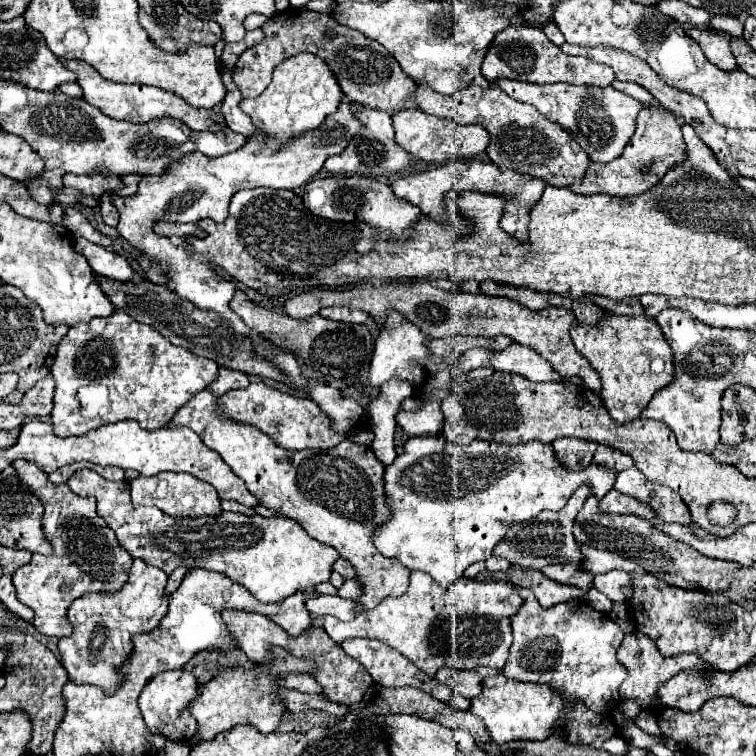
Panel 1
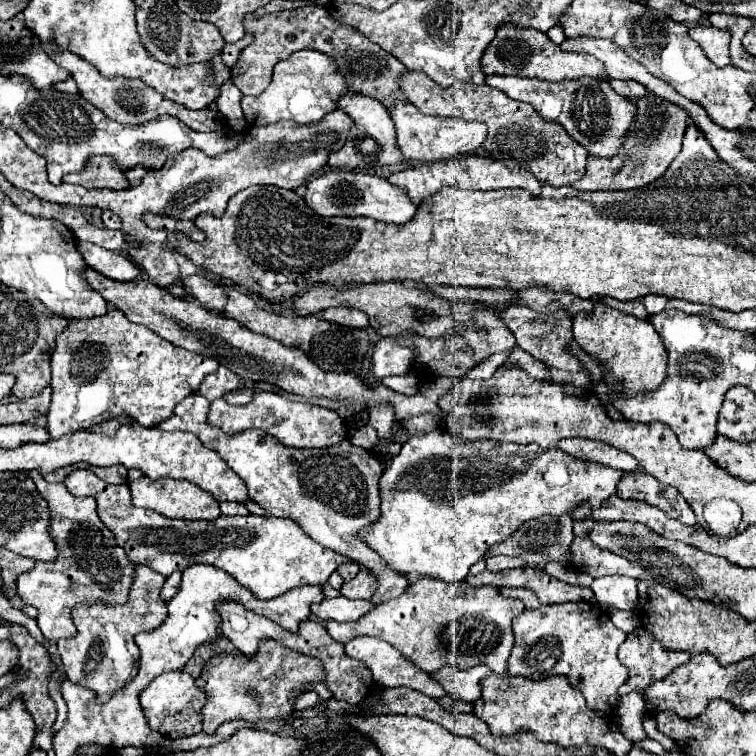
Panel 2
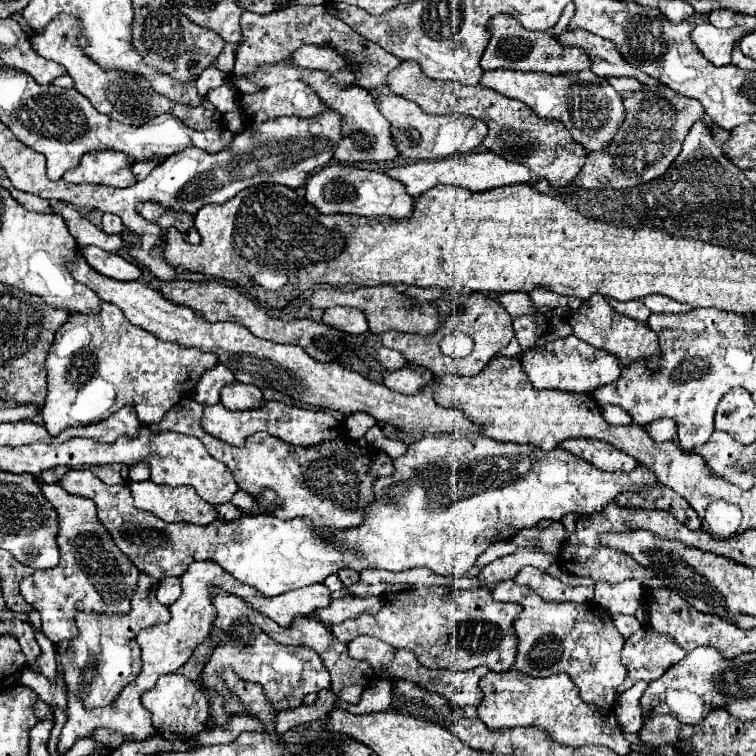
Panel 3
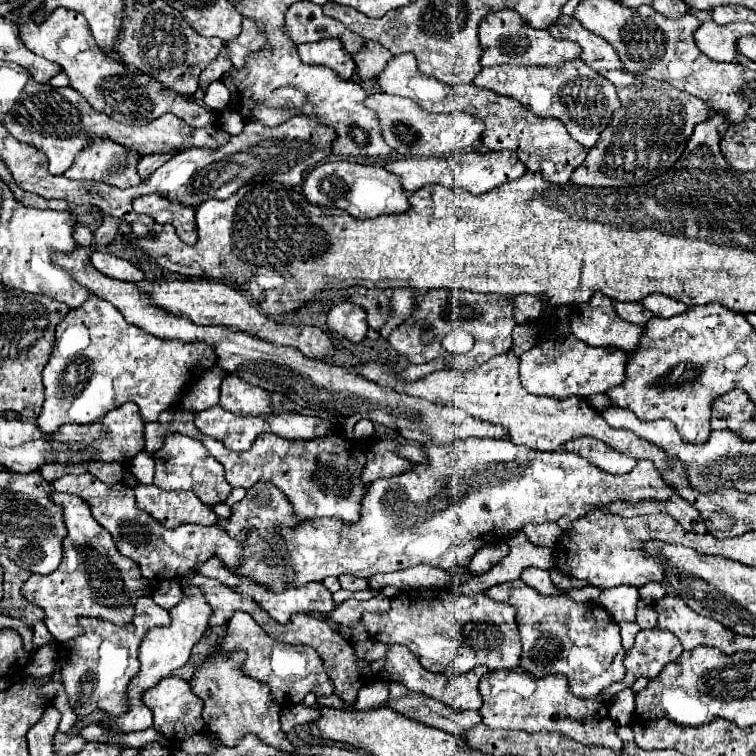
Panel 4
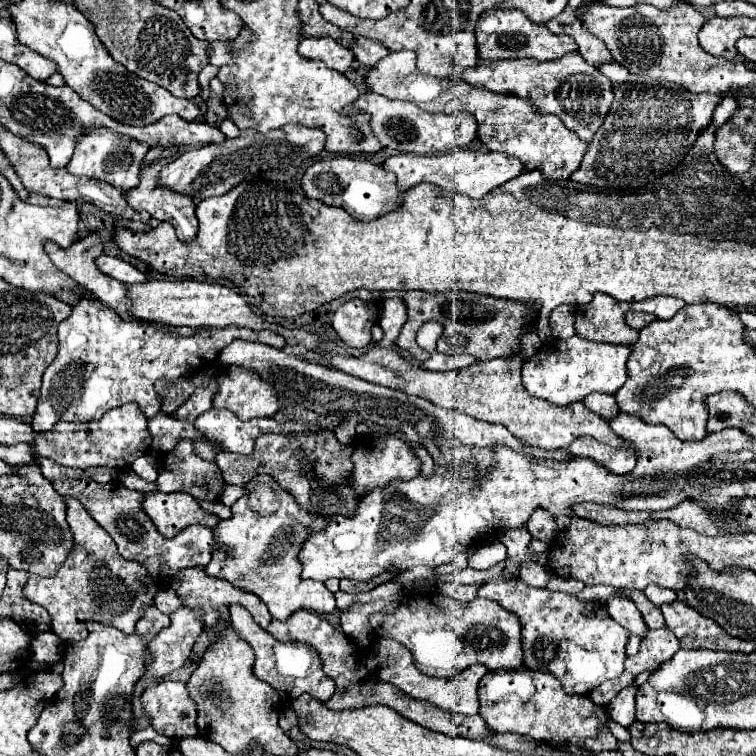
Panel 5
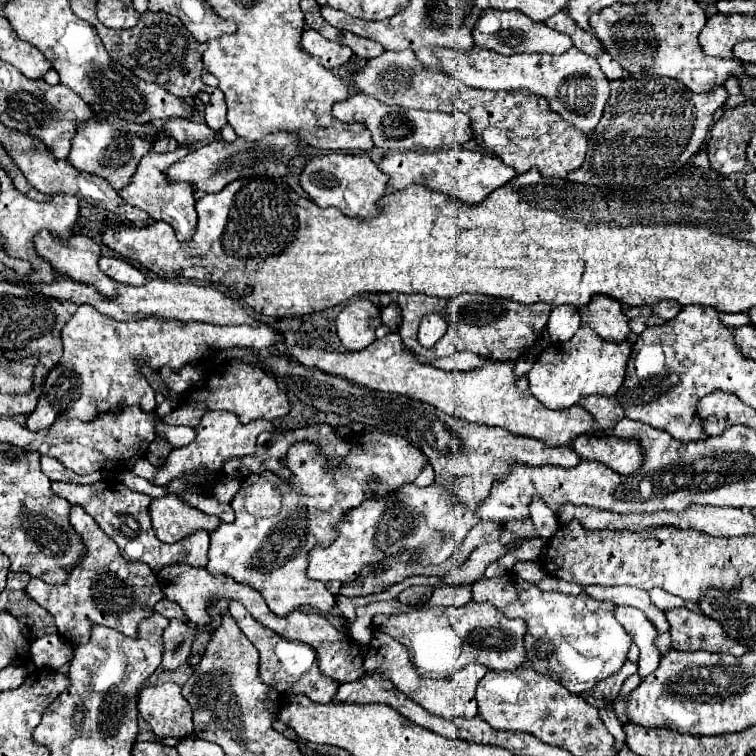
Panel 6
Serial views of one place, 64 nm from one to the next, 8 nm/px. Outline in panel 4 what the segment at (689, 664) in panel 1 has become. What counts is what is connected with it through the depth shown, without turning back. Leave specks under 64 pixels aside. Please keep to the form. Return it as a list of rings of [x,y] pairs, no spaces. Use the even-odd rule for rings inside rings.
[[[662,628],[640,630],[636,636],[636,646],[624,660],[626,676],[624,676],[624,680],[612,684],[606,690],[608,698],[616,696],[624,688],[630,688],[636,682],[636,678],[640,678],[640,676],[646,676],[646,678],[658,676],[660,670],[668,662],[676,660],[680,654],[682,654],[680,640],[672,632],[662,630]]]

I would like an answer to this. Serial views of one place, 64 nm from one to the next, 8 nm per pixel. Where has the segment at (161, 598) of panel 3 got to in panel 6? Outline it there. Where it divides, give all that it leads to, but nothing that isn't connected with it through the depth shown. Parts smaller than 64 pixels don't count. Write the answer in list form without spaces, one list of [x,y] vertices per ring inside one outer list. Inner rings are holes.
[[[160,600],[160,602],[156,604],[156,612],[158,612],[158,614],[162,614],[164,618],[168,618],[168,620],[180,620],[180,622],[188,620],[188,618],[184,616],[182,608],[178,608],[178,606],[176,606],[176,602],[168,602],[168,600]]]

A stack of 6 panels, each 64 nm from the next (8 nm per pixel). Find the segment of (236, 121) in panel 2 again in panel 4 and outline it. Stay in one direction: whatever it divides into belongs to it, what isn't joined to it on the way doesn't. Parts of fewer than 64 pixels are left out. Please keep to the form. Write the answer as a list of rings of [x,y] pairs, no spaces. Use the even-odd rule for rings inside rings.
[[[214,80],[210,86],[208,86],[208,92],[204,96],[204,104],[208,108],[226,108],[228,106],[228,100],[230,100],[230,92],[228,88],[220,82],[220,80]]]

